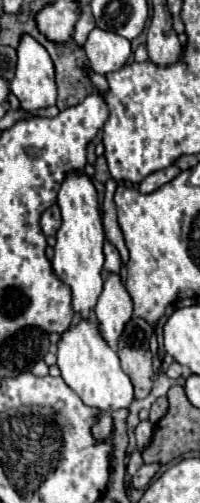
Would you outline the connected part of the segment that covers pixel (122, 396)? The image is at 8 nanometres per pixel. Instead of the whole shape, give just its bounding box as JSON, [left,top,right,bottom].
[58,322,134,412]

